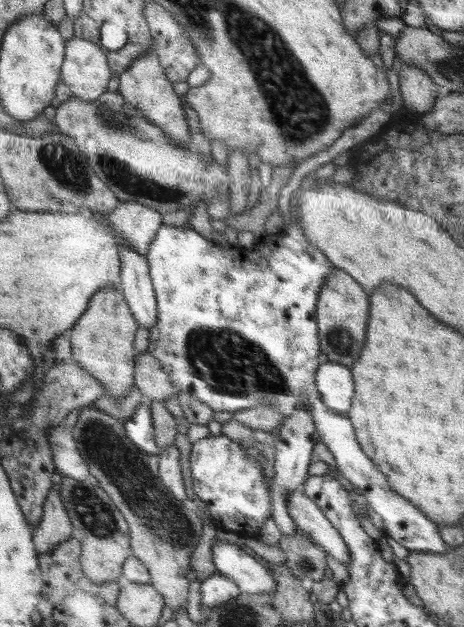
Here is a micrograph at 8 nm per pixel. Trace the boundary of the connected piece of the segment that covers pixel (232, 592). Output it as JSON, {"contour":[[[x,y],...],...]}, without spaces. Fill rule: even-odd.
{"contour":[[[213,573],[201,581],[201,603],[203,610],[227,604],[239,596],[239,587],[228,576]]]}

